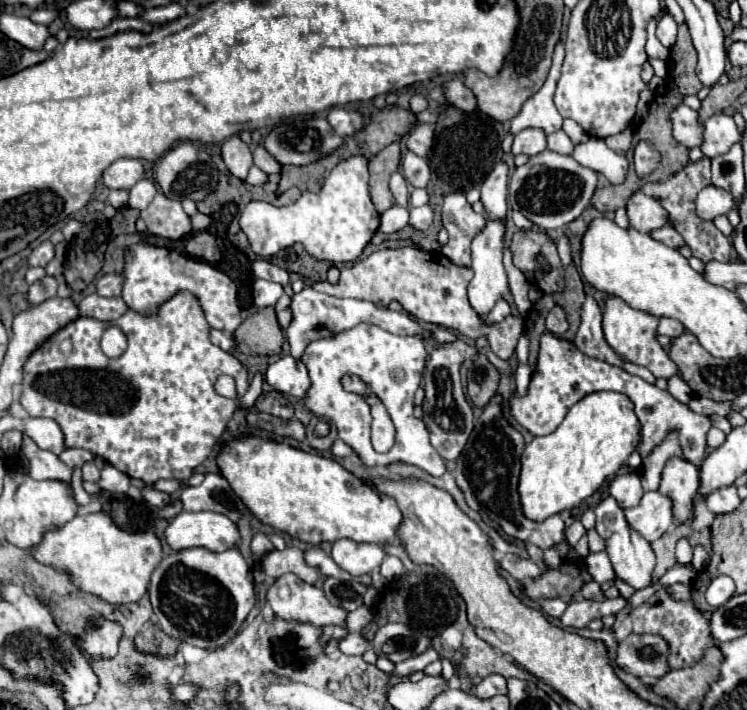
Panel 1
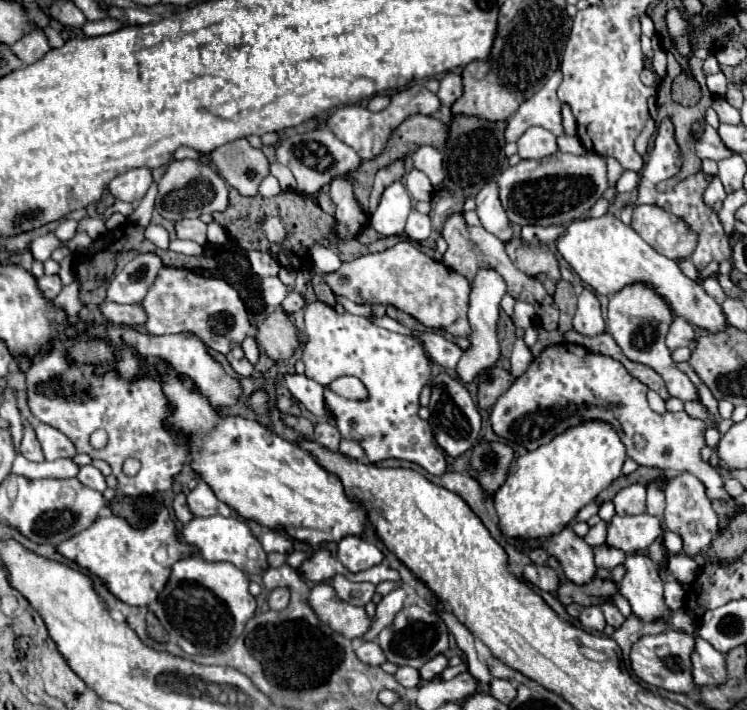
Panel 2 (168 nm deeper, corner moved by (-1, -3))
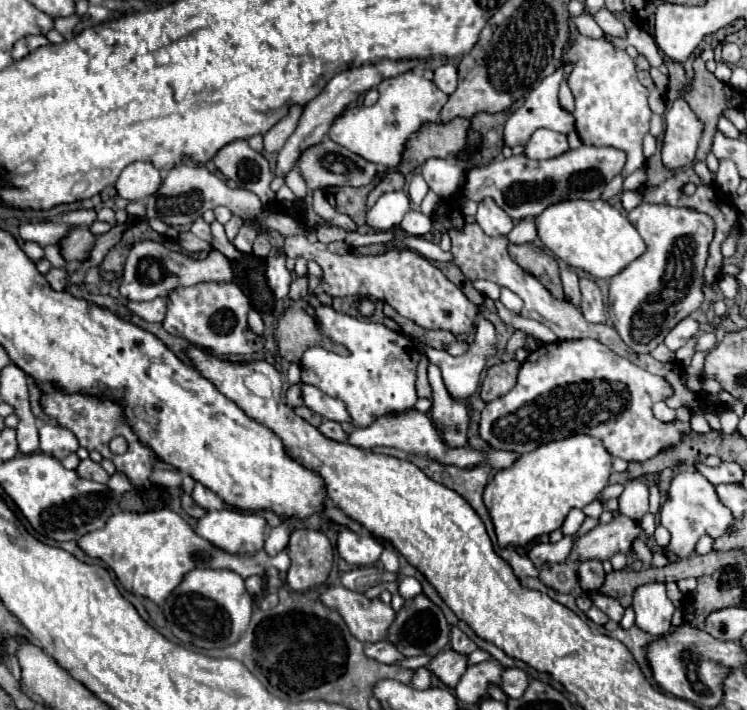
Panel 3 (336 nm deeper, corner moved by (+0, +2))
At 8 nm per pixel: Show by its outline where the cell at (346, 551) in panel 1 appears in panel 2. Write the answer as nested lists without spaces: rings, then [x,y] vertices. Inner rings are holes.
[[[343,537],[339,541],[337,559],[345,565],[351,573],[361,573],[365,569],[371,569],[383,561],[383,553],[377,545],[361,539],[361,537]]]

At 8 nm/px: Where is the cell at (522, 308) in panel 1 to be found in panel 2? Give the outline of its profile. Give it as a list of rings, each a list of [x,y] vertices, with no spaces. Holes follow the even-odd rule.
[[[489,181],[479,193],[477,193],[477,215],[481,219],[481,225],[499,237],[501,241],[511,239],[511,223],[507,219],[507,213],[499,201],[499,185],[497,181]]]

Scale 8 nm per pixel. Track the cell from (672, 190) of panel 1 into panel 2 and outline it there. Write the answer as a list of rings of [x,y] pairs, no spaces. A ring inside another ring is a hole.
[[[699,171],[687,179],[683,179],[681,183],[677,183],[671,191],[665,191],[665,193],[659,193],[657,191],[657,199],[655,203],[649,203],[649,205],[657,205],[657,207],[663,207],[665,211],[677,215],[681,221],[685,221],[689,225],[689,229],[697,235],[697,247],[691,255],[691,261],[697,269],[703,269],[705,265],[709,265],[711,261],[725,261],[725,259],[731,259],[731,243],[729,243],[729,237],[725,235],[719,219],[717,219],[717,213],[711,211],[705,203],[703,203],[703,193],[707,189],[707,185],[711,183],[711,175]]]

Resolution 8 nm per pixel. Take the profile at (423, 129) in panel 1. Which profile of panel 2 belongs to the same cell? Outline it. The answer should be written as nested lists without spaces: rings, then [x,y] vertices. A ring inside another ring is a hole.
[[[421,145],[413,151],[413,165],[417,169],[421,169],[423,173],[427,173],[433,187],[441,187],[441,183],[443,183],[441,161],[443,161],[443,155],[431,145]]]

